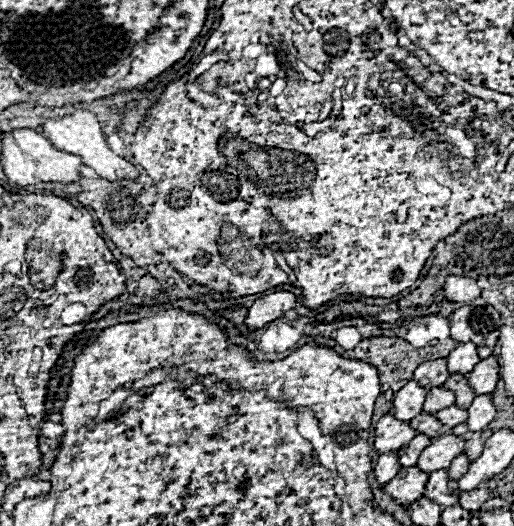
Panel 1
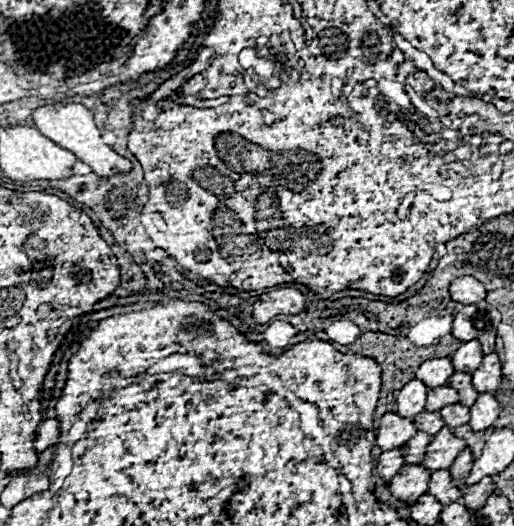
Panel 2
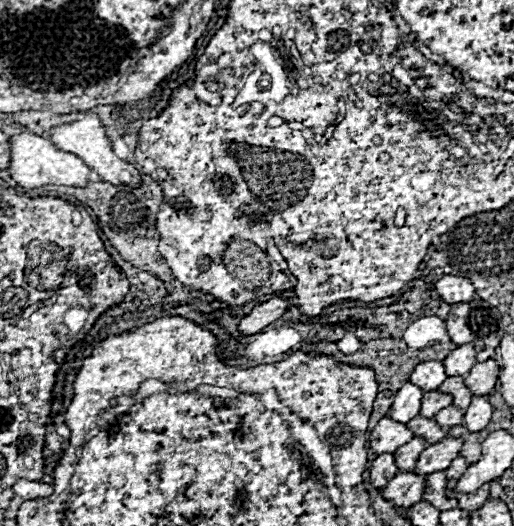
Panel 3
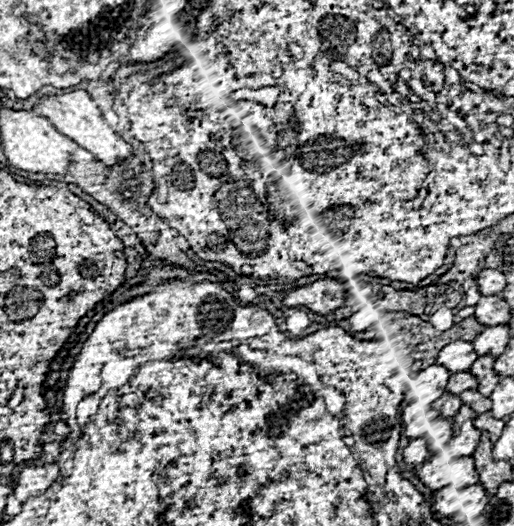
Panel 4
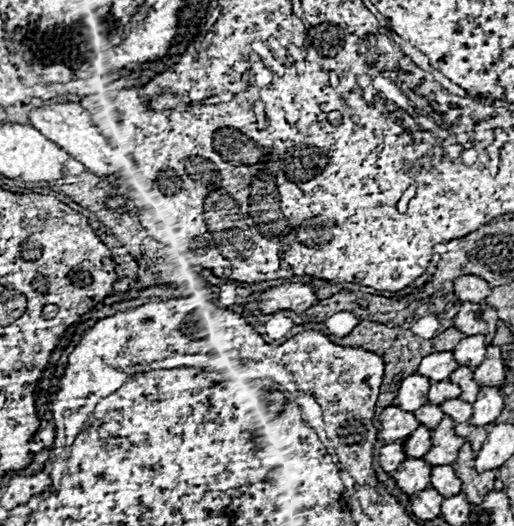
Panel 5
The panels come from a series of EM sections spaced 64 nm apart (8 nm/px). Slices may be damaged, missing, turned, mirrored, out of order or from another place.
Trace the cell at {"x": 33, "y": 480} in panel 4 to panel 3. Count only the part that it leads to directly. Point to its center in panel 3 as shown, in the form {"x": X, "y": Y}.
{"x": 24, "y": 490}

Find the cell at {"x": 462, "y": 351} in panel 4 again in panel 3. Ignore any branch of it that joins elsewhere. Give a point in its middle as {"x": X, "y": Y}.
{"x": 429, "y": 375}

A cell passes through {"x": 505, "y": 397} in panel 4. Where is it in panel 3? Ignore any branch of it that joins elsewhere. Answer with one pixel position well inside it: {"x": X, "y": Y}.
{"x": 477, "y": 416}

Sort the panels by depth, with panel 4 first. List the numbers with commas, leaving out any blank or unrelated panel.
4, 5, 2, 1, 3

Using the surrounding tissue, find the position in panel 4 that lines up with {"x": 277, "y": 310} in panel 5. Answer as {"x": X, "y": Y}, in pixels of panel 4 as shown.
{"x": 295, "y": 311}

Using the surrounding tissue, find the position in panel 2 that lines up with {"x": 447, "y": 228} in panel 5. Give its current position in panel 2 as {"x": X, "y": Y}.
{"x": 448, "y": 232}

